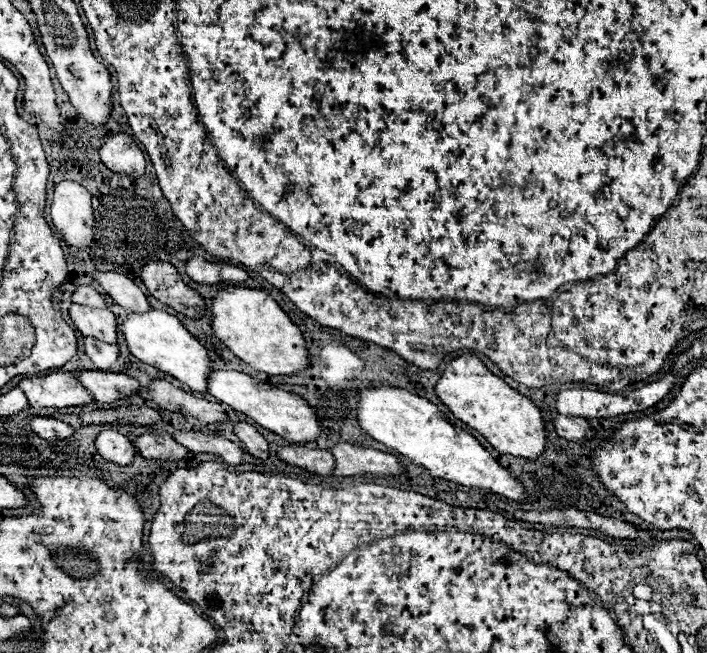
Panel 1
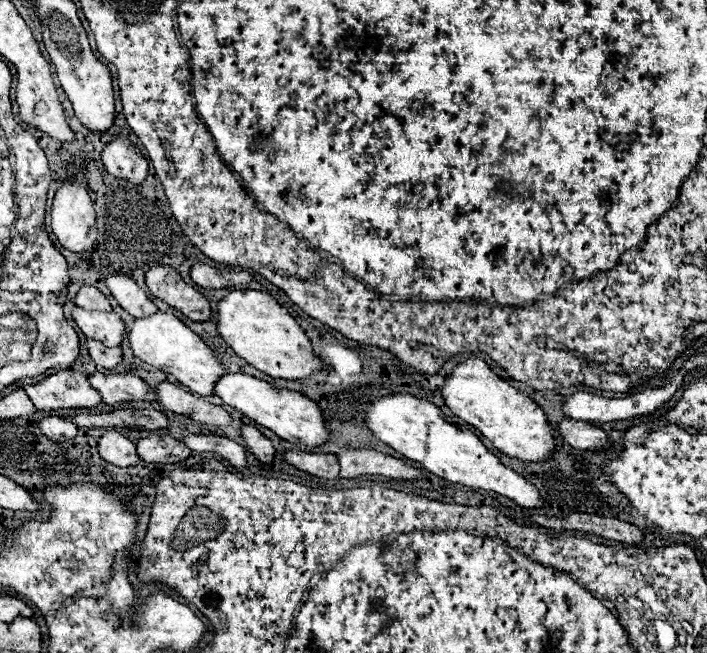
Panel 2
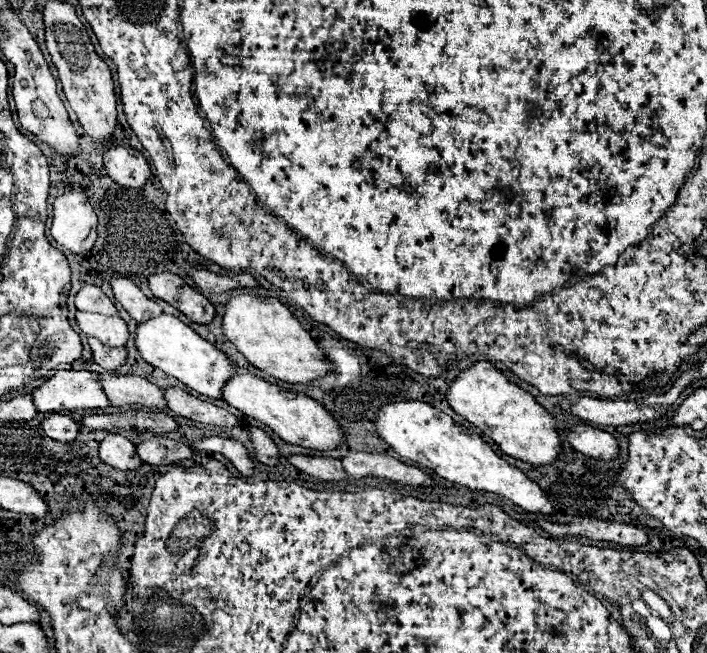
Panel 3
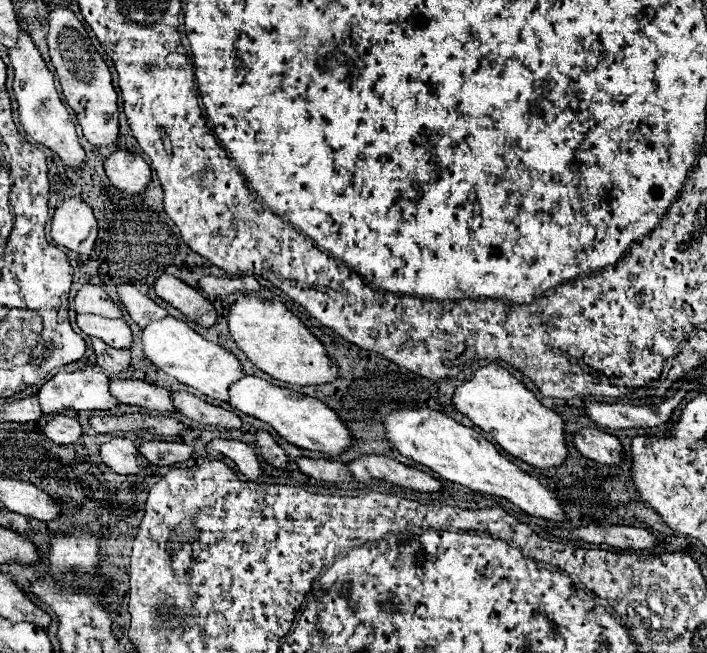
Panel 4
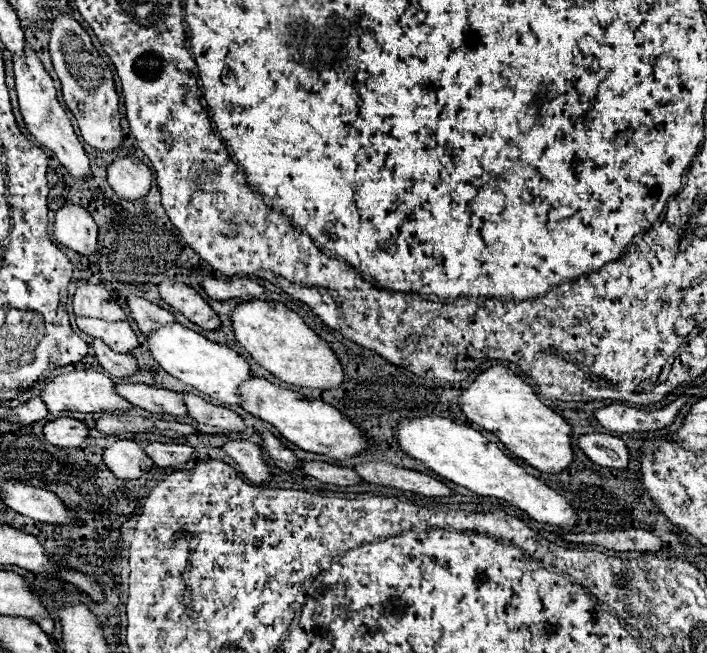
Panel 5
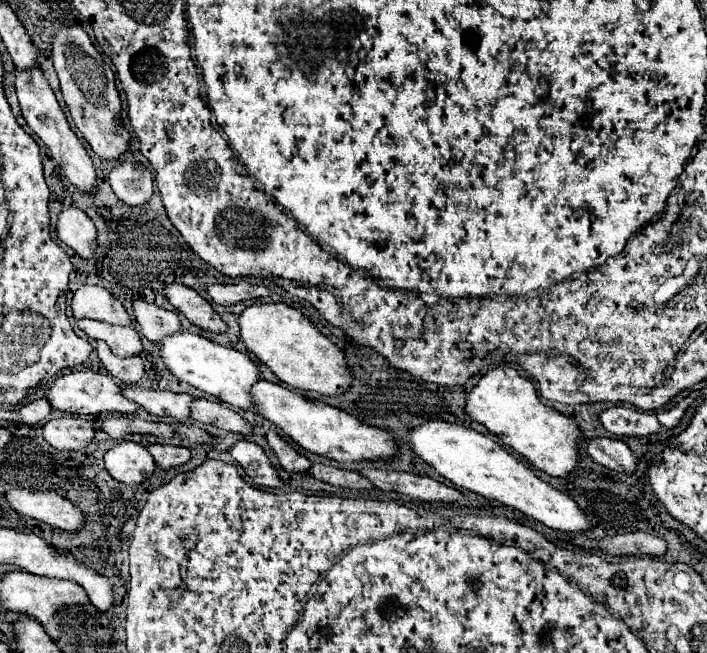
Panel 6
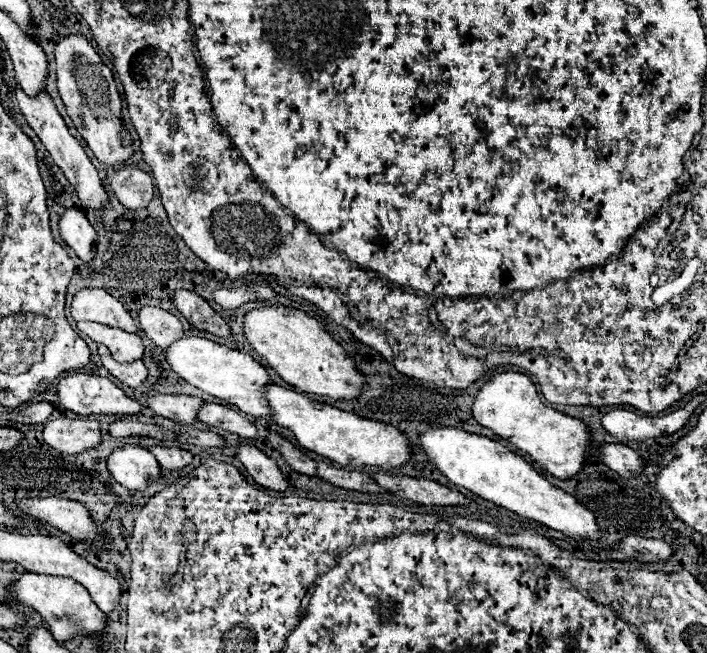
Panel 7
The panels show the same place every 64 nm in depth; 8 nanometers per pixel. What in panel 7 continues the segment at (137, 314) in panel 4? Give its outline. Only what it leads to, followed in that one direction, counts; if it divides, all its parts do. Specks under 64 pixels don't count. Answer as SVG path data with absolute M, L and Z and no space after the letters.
M142 306L138 310L138 320L140 320L140 330L146 332L146 336L160 348L174 342L174 338L184 336L180 320L162 308Z

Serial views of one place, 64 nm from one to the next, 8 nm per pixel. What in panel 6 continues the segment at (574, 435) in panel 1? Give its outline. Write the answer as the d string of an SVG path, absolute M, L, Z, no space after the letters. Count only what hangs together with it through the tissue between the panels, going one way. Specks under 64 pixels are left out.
M588 438L582 442L588 456L610 470L632 474L636 470L636 456L634 452L622 442L612 438Z

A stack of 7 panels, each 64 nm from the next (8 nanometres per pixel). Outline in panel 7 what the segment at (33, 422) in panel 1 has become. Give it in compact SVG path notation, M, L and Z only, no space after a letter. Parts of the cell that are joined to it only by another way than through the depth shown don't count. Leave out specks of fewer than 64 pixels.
M58 418L44 426L44 442L66 454L80 454L82 450L90 450L90 446L98 446L100 436L96 420Z

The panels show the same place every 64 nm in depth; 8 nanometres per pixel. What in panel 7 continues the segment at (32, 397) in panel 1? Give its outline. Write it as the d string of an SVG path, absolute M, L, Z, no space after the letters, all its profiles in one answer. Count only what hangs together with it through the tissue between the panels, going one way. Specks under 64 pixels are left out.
M72 374L68 378L60 378L58 382L58 406L70 410L74 414L98 416L98 414L138 414L142 406L128 398L114 382L96 374Z

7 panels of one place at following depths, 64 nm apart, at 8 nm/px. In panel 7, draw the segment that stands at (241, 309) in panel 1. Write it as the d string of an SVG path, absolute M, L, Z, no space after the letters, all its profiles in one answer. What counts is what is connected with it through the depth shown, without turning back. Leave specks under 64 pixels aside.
M286 306L254 308L244 314L244 336L284 382L300 388L302 392L328 396L332 400L350 400L360 396L364 376L356 370L346 350L304 312Z

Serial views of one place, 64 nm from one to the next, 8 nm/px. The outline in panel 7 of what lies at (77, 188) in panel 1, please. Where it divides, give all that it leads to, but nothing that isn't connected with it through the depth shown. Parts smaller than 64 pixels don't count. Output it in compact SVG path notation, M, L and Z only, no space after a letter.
M70 208L66 214L62 214L60 236L84 262L90 262L94 258L96 232L82 210Z

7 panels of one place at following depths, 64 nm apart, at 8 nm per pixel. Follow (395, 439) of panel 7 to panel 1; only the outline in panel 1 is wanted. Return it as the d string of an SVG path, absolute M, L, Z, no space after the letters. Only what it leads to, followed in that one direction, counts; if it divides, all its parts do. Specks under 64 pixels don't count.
M214 370L214 374L210 372L210 376L208 376L208 394L212 394L214 398L218 398L224 404L230 404L234 410L246 414L248 418L258 422L262 428L266 428L290 442L312 442L320 434L320 424L318 424L314 412L310 410L310 406L306 406L306 402L302 402L302 398L298 398L296 394L286 394L284 390L264 384L248 374L230 372L230 370Z

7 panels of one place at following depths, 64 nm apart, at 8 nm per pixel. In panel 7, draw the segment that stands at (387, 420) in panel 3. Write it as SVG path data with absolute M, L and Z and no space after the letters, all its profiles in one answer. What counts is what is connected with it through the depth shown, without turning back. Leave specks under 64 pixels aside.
M436 426L422 432L418 436L418 446L426 452L430 462L456 486L464 486L466 490L478 494L484 500L490 500L524 518L542 522L544 526L558 530L566 536L582 536L594 540L600 538L600 528L592 510L588 510L574 496L552 486L522 456L516 456L506 446L480 434L444 426Z

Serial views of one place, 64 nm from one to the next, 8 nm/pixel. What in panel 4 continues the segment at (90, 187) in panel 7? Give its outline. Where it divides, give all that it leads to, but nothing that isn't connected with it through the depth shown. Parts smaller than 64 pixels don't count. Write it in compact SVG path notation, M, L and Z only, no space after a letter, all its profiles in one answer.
M20 30L18 32L18 46L16 48L8 48L8 56L12 60L12 66L14 66L14 84L12 84L12 90L14 90L14 96L16 96L16 102L18 102L18 112L20 112L20 124L24 126L26 134L32 136L36 142L44 144L46 148L54 150L64 164L68 166L82 166L86 156L84 156L84 150L78 142L78 136L76 136L76 128L70 120L70 114L68 110L64 108L58 92L56 92L56 86L54 86L54 76L52 72L46 68L44 64L44 58L42 54L38 52L38 48L34 46L32 38Z

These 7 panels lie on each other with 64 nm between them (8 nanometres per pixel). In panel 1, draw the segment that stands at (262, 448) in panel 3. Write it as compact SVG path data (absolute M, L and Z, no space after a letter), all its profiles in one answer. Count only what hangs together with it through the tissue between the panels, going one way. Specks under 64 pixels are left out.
M236 422L234 434L240 438L240 442L242 442L242 446L246 448L248 454L252 454L256 458L262 458L262 460L268 458L268 450L270 450L268 442L262 438L262 434L256 428L252 428L246 422Z

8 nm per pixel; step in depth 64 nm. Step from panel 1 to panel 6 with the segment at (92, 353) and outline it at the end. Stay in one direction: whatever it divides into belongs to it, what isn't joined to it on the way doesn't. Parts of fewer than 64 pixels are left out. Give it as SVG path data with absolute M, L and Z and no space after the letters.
M98 342L98 358L100 362L104 364L104 368L114 376L114 378L120 378L124 382L138 382L144 374L144 366L142 366L142 360L138 356L132 356L132 358L118 358L110 352L110 348L106 346L106 342Z

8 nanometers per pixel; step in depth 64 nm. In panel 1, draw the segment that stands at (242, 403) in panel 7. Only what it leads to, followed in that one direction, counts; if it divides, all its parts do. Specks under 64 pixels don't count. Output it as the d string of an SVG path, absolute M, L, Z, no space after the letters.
M152 308L148 312L130 312L128 318L124 320L124 324L120 326L120 330L124 334L124 340L130 348L130 352L138 360L174 376L176 380L180 380L182 384L190 386L196 392L206 392L208 372L212 370L210 358L206 354L206 348L198 342L198 338L194 338L178 322L178 318L166 314L164 310L156 310L156 308Z

